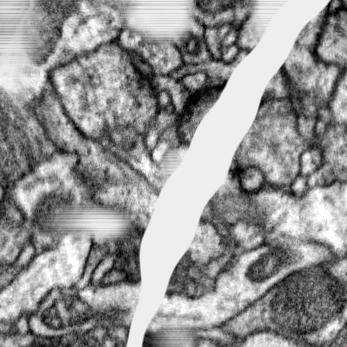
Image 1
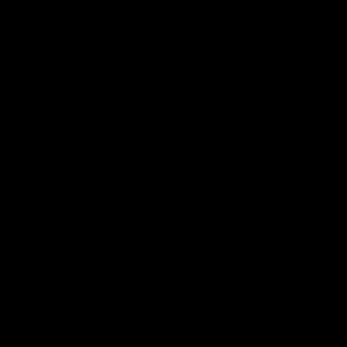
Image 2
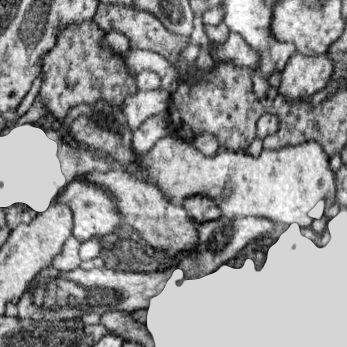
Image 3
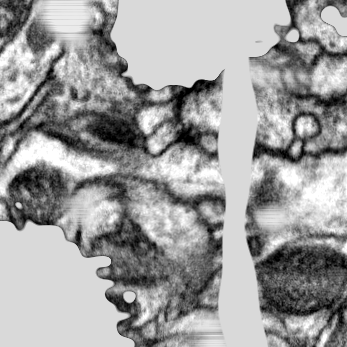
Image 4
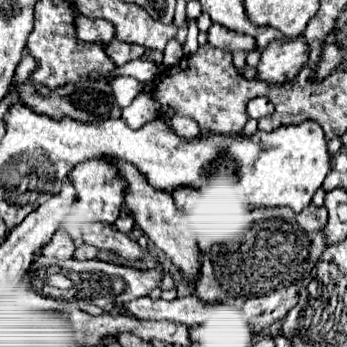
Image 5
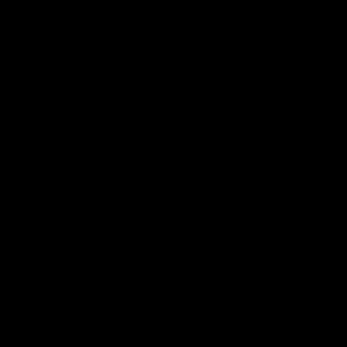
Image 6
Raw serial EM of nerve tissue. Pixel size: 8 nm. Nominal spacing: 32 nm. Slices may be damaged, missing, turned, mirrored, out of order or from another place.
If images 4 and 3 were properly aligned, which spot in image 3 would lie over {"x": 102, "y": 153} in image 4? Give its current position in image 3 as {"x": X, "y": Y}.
{"x": 93, "y": 145}

